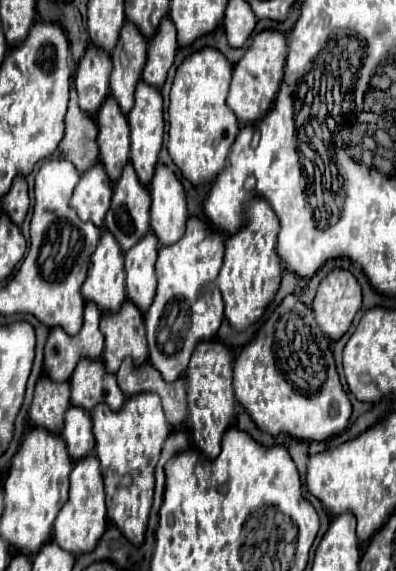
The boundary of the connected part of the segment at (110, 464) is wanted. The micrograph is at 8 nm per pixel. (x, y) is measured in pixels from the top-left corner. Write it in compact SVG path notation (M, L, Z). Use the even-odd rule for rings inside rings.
M141 393L129 397L121 411L109 411L105 403L97 407L91 415L95 433L95 455L101 461L105 493L107 493L107 515L121 529L121 533L139 545L145 535L147 517L153 505L153 485L155 485L155 465L163 441L171 433L169 423L165 423L165 413L161 411L161 401L153 393Z

